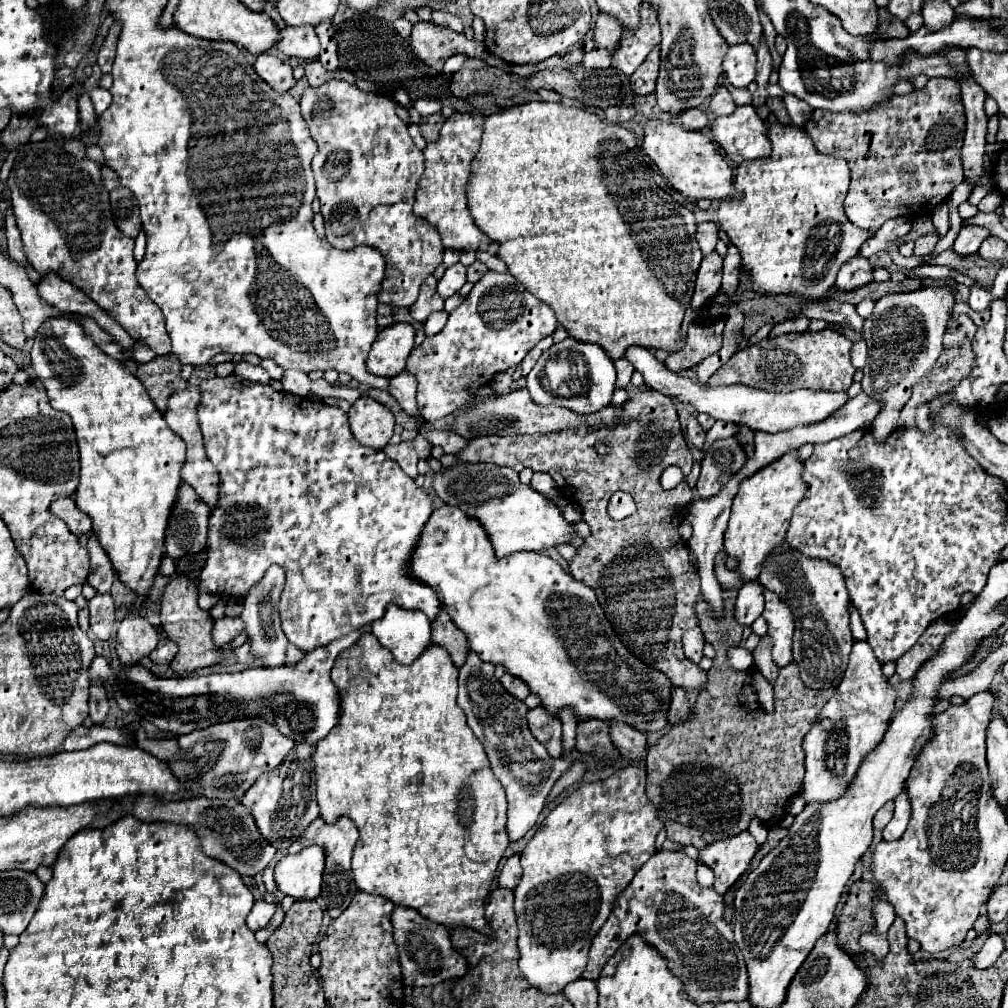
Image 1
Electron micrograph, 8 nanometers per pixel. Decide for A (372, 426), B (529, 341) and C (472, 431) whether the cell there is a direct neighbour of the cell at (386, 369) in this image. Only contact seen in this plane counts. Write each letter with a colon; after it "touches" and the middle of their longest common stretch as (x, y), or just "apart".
A: apart
B: touches (407, 358)
C: apart

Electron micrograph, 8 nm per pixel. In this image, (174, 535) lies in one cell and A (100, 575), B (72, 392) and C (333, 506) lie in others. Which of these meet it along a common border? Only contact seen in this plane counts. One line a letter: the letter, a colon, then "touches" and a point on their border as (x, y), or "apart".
A: apart
B: touches (168, 517)
C: touches (207, 529)

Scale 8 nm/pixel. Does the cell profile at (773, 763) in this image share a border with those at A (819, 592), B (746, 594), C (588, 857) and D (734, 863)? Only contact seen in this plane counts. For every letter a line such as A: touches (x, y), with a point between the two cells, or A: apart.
A: touches (804, 682)
B: touches (734, 610)
C: touches (650, 801)
D: touches (723, 838)

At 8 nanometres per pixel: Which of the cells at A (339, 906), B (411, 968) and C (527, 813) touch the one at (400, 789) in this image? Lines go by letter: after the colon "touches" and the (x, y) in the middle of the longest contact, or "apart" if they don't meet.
A: touches (353, 846)
B: touches (422, 914)
C: touches (485, 754)

